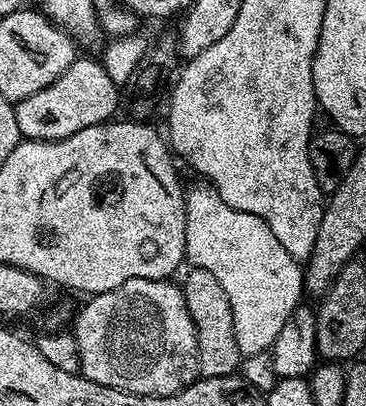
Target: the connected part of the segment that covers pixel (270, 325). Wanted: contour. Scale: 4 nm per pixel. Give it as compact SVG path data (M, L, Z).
M199 183L201 184L195 184L192 188L188 187L185 192L186 263L191 268L209 270L209 274L213 274L217 282L221 282L221 290L225 290L229 306L233 310L233 330L240 357L266 352L277 338L277 334L281 334L285 318L289 318L289 314L293 314L293 310L300 307L302 300L299 299L304 299L303 268L300 261L294 260L285 252L261 217L233 210L221 200L220 194L209 183Z

